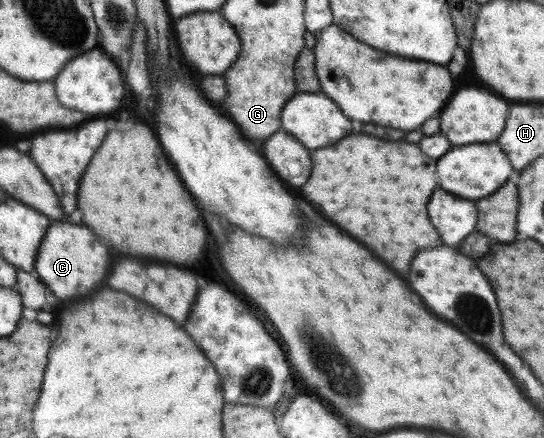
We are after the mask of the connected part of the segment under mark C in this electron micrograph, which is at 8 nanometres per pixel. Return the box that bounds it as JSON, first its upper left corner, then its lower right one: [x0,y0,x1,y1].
[33,221,109,302]

